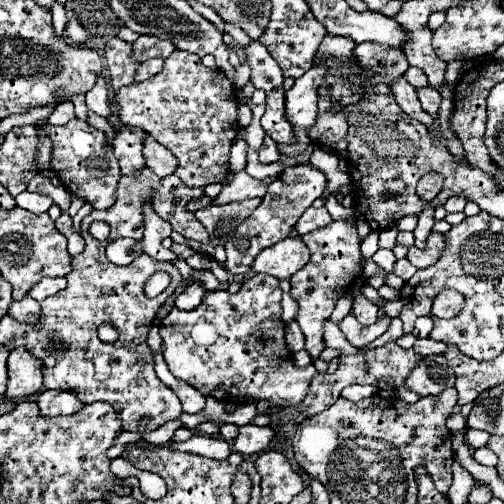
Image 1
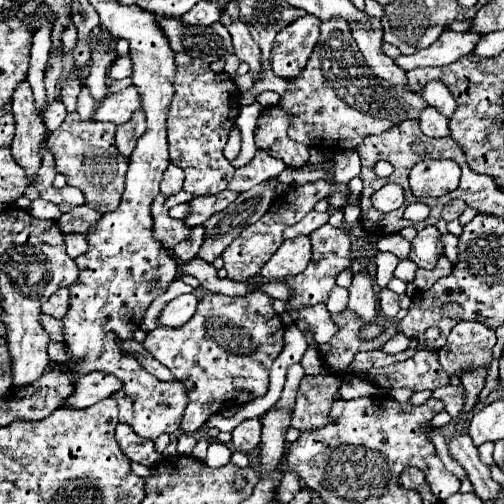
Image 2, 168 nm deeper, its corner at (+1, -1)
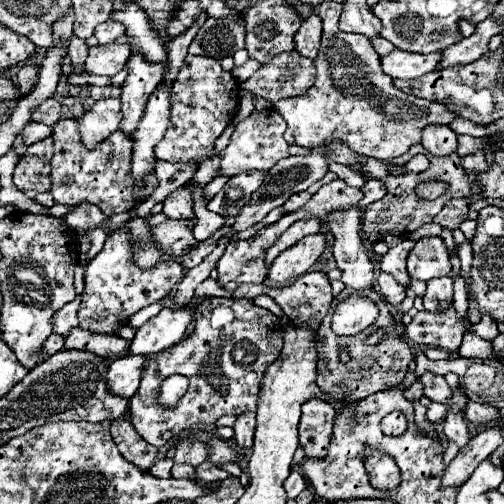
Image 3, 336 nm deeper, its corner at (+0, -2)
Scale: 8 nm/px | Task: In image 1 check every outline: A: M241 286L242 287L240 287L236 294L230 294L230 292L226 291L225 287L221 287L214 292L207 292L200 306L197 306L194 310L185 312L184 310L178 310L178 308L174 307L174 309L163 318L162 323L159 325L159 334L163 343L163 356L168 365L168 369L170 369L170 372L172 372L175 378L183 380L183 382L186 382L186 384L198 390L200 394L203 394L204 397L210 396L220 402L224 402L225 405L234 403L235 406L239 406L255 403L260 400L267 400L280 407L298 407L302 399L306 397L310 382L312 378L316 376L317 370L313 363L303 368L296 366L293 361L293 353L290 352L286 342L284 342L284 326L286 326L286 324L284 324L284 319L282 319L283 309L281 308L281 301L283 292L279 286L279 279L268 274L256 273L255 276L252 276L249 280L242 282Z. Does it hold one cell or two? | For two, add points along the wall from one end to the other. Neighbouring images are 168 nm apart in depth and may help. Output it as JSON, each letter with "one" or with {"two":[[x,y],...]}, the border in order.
{"A":"one"}

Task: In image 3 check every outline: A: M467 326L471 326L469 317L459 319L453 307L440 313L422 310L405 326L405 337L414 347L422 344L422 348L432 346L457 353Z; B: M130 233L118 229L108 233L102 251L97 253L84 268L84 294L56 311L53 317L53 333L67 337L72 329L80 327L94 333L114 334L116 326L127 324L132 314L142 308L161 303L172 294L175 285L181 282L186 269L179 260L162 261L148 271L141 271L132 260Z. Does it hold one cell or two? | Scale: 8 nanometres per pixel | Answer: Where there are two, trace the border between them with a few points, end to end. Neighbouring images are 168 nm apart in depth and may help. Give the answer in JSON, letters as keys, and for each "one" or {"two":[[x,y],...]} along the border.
{"A":"one","B":{"two":[[81,296],[76,314],[79,326]]}}

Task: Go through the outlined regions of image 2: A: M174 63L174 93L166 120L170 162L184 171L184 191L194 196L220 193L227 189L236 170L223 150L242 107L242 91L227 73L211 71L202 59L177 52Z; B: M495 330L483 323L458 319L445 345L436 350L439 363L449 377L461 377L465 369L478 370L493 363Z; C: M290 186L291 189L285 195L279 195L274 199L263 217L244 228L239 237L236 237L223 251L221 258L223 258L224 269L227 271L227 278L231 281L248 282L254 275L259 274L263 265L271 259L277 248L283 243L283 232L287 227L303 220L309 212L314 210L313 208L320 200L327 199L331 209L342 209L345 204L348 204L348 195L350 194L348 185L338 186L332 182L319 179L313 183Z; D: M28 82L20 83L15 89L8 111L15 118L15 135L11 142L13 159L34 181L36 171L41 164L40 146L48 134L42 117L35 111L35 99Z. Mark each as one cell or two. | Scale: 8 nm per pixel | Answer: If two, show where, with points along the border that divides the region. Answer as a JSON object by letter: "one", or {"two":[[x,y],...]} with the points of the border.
{"A":"one","B":"one","C":"one","D":"one"}

